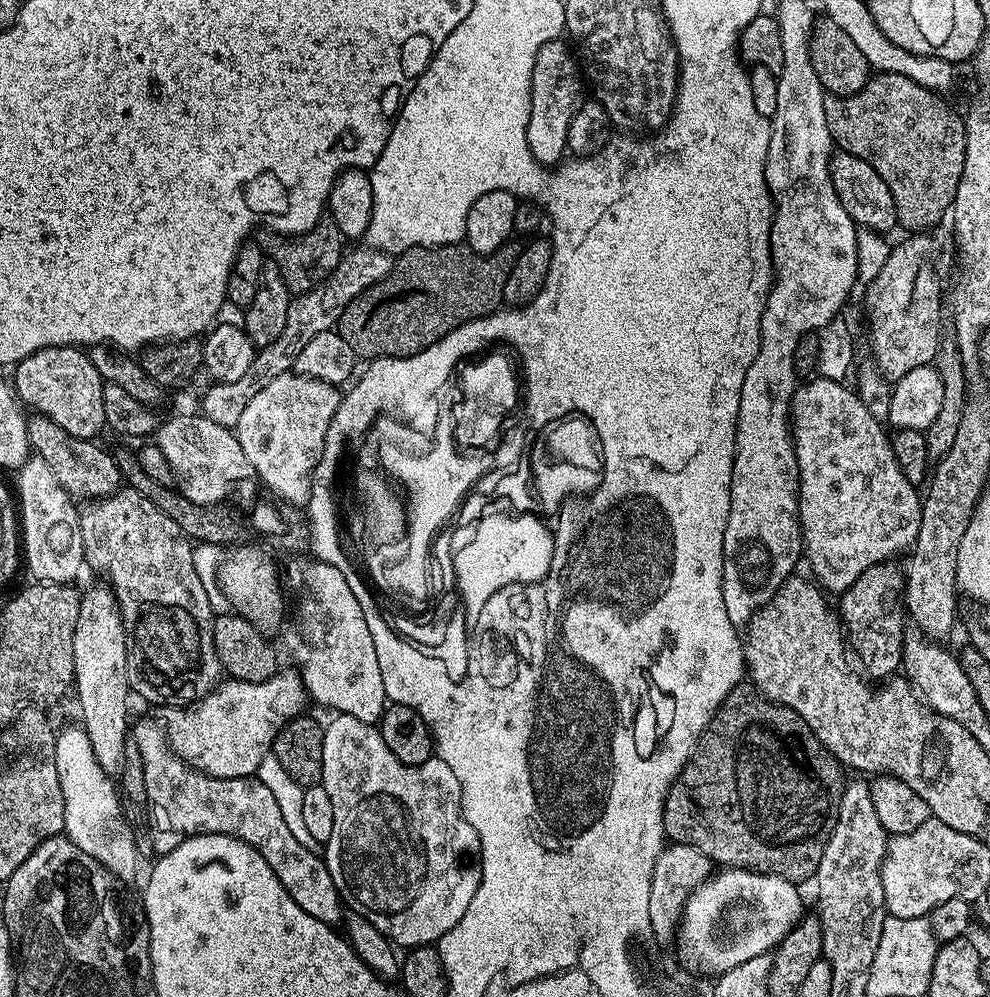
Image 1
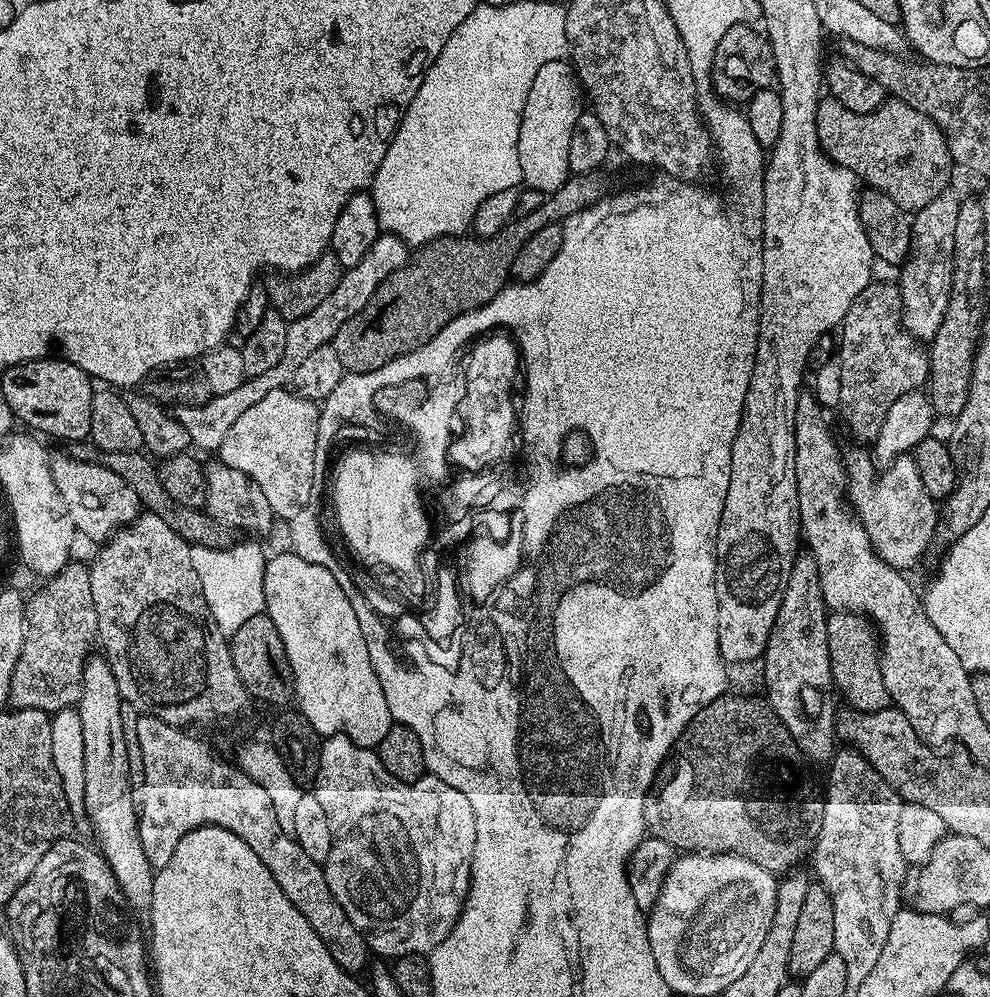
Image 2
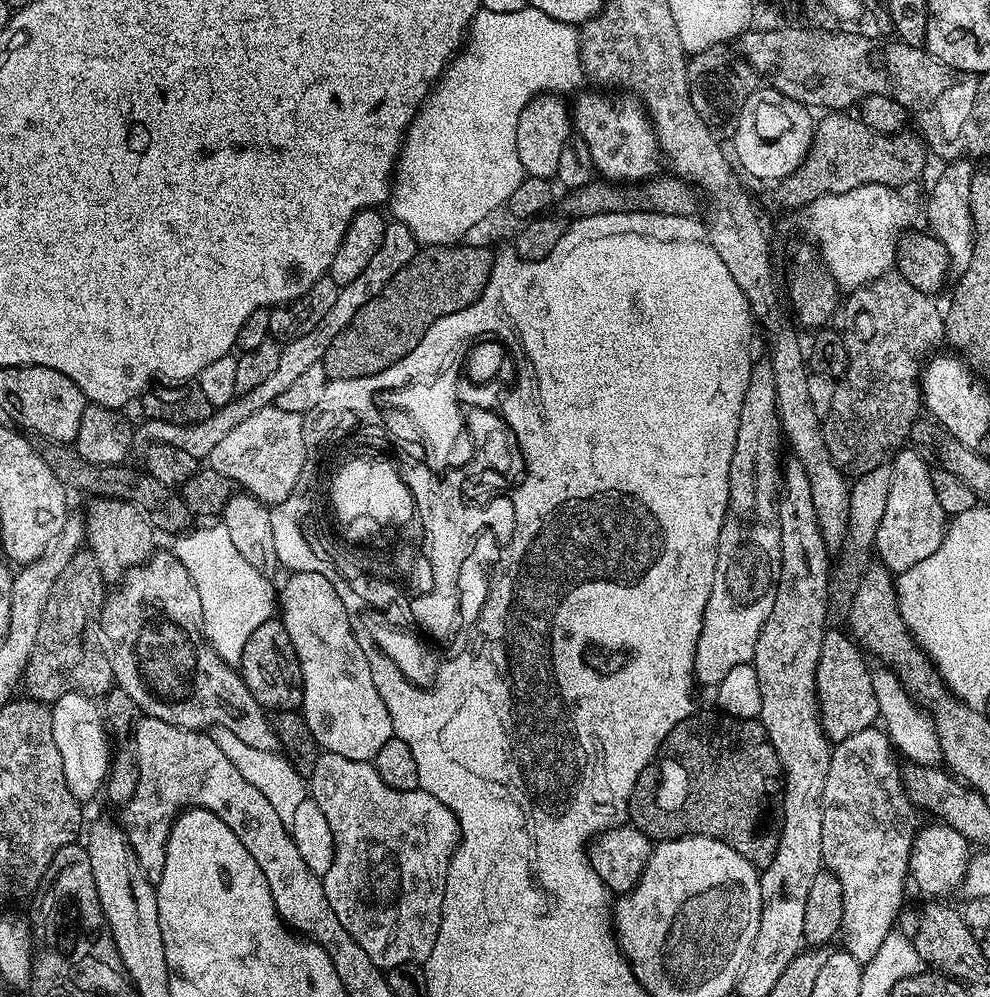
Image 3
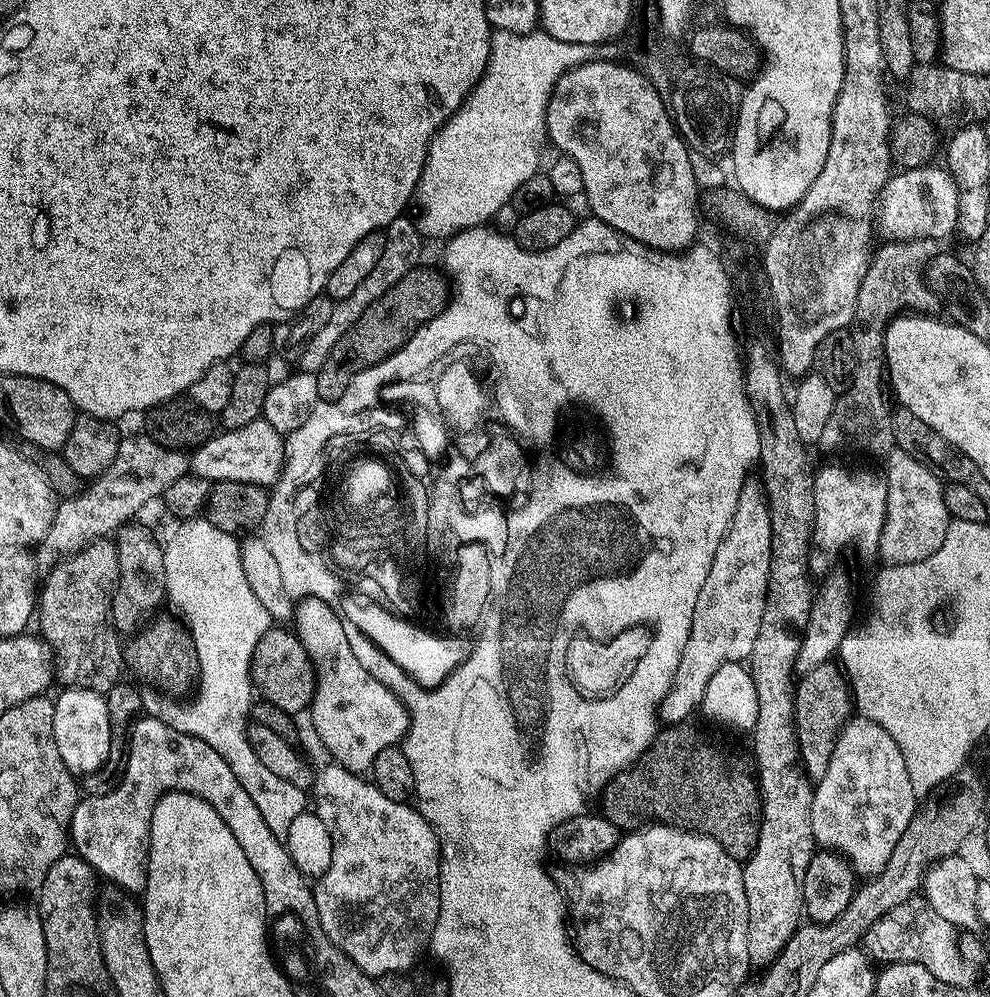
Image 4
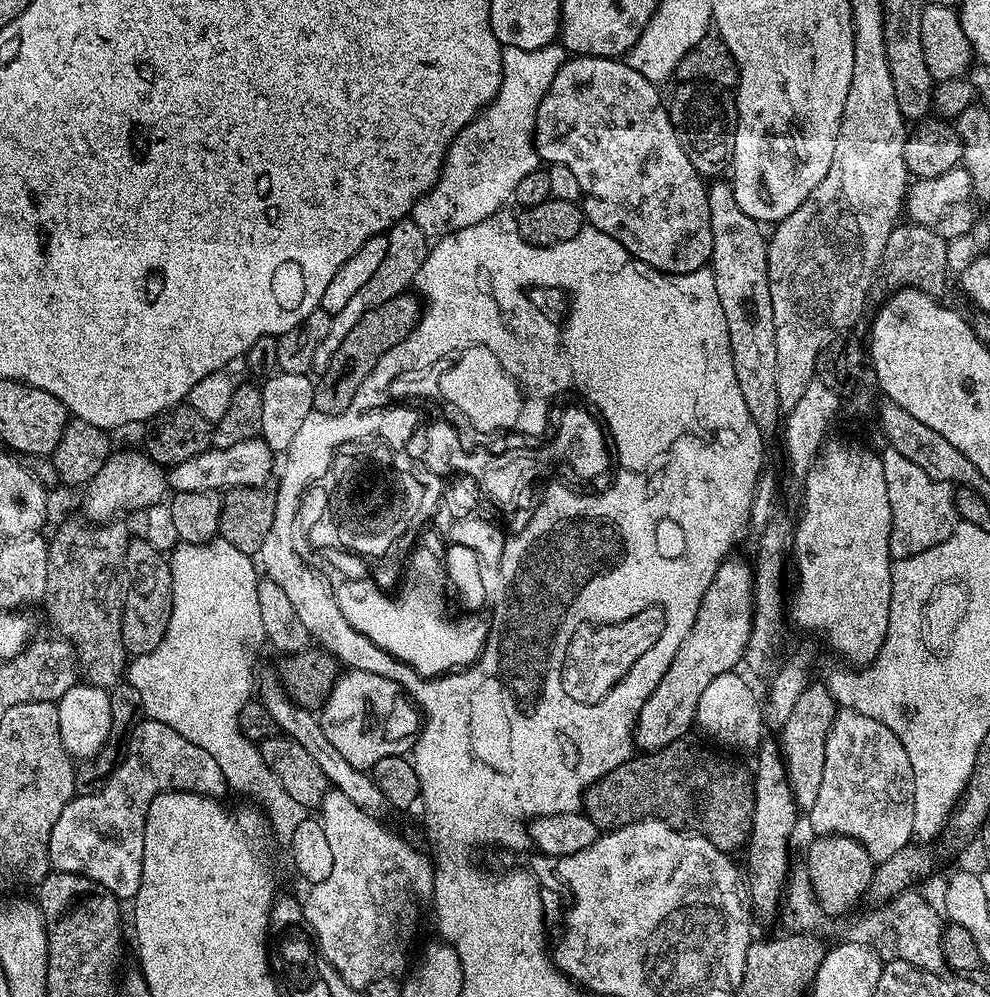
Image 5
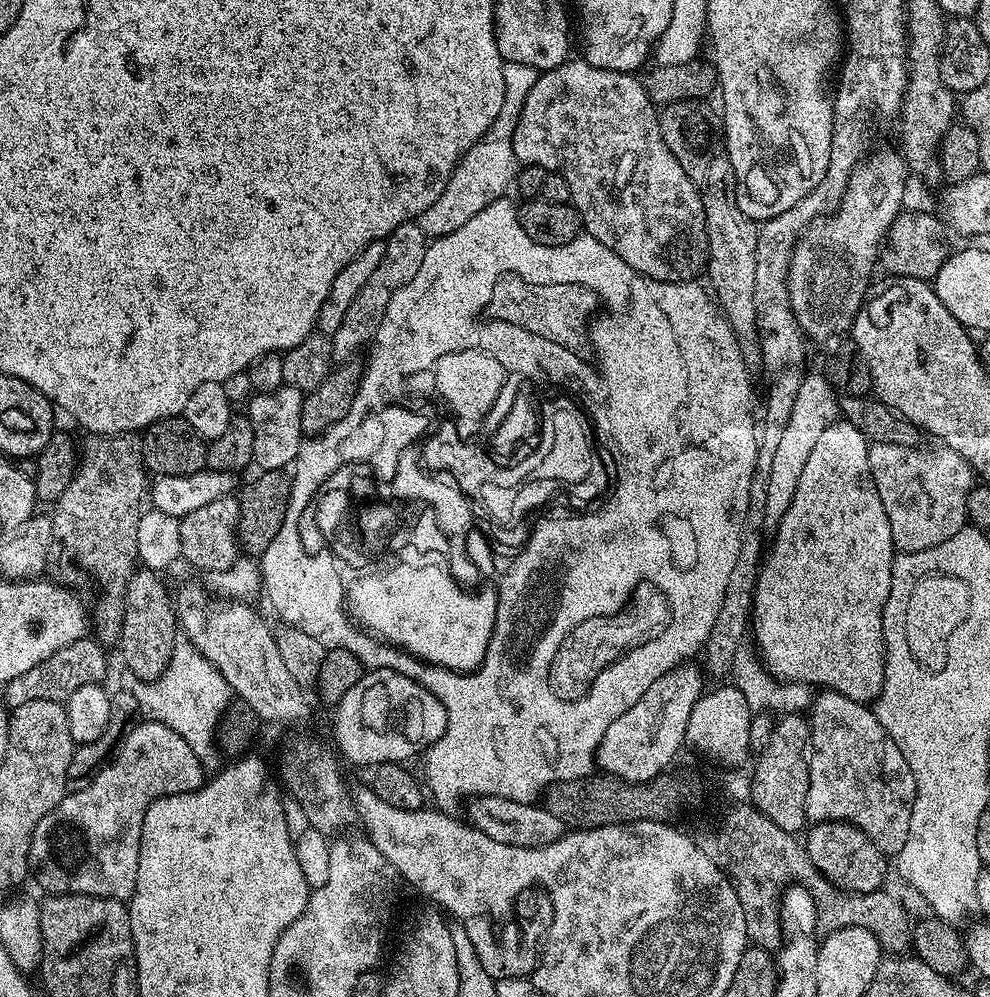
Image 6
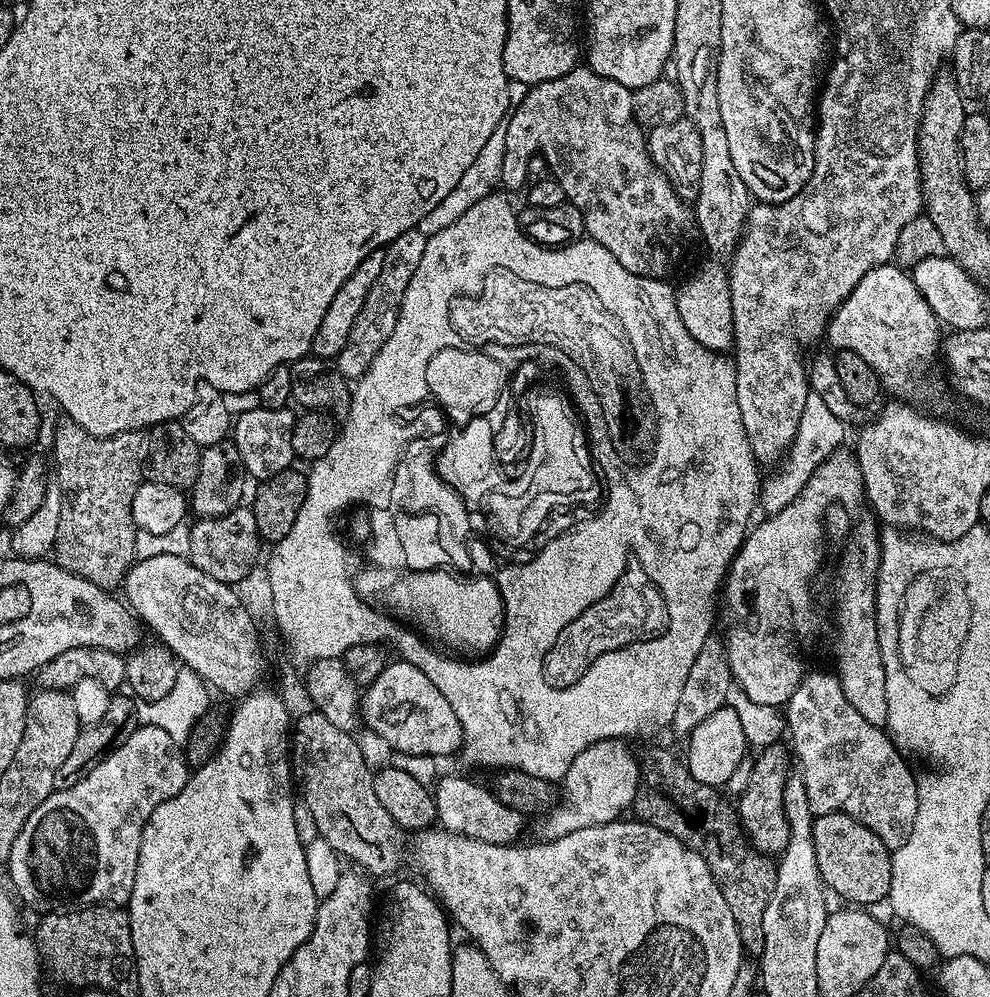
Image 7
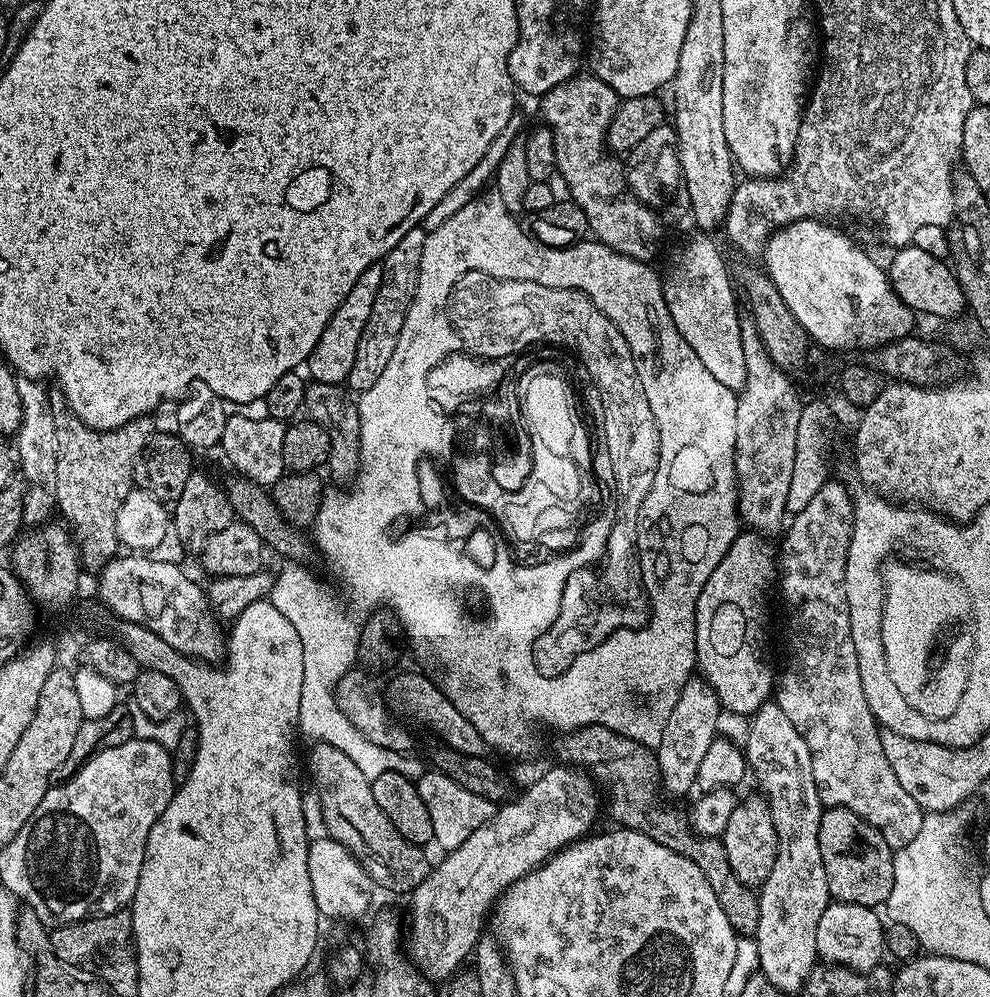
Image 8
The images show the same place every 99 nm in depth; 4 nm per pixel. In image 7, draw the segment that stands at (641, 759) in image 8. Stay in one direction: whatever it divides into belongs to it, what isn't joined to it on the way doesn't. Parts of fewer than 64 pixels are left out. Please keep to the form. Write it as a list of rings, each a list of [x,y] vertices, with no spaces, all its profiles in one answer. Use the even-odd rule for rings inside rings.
[[[652,748],[642,756],[642,784],[636,793],[634,805],[635,819],[650,826],[658,826],[658,830],[666,830],[674,838],[678,838],[690,850],[694,850],[710,866],[710,874],[714,874],[714,882],[722,890],[722,898],[726,898],[726,906],[730,906],[730,914],[734,914],[734,922],[738,926],[740,947],[749,957],[758,958],[764,952],[764,935],[762,934],[762,914],[768,905],[770,894],[776,881],[777,861],[765,856],[757,848],[753,848],[740,827],[740,818],[735,807],[732,808],[719,796],[715,787],[703,785],[695,781],[690,774],[687,763],[680,760],[672,752],[664,748]]]

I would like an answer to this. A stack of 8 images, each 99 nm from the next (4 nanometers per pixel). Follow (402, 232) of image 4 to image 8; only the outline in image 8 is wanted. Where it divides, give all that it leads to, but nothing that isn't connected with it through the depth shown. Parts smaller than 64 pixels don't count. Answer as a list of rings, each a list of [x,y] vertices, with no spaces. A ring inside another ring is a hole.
[[[423,227],[412,228],[406,234],[406,238],[402,238],[402,242],[398,242],[398,246],[394,246],[394,250],[390,250],[382,261],[382,286],[378,290],[378,298],[374,298],[370,319],[366,321],[366,330],[362,330],[362,338],[358,338],[354,370],[350,370],[346,381],[347,387],[353,393],[359,394],[370,390],[370,386],[378,382],[382,370],[386,370],[386,362],[390,362],[390,357],[394,354],[394,346],[398,346],[398,334],[402,334],[406,310],[410,310],[410,302],[414,298],[415,286],[419,280],[419,262],[422,260],[425,235]]]

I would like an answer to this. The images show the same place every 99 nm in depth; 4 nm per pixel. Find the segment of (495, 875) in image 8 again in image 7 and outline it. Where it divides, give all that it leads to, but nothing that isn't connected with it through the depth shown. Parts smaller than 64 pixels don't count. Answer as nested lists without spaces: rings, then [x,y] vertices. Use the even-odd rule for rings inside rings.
[[[620,738],[611,740],[599,740],[589,746],[587,754],[574,758],[570,762],[570,770],[566,770],[564,779],[558,788],[558,802],[552,805],[549,812],[539,817],[541,841],[557,840],[566,838],[566,834],[574,834],[574,830],[582,830],[590,826],[608,824],[612,820],[619,820],[625,815],[624,812],[636,803],[636,793],[642,787],[642,764],[641,761],[627,748],[625,741]]]

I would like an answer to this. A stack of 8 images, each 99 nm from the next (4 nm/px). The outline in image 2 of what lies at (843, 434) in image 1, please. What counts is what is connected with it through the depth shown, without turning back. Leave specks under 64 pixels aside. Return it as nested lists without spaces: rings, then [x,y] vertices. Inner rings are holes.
[[[856,452],[852,461],[851,458],[847,461],[846,499],[856,519],[866,530],[876,555],[882,557],[891,568],[909,570],[923,558],[932,539],[937,539],[937,501],[926,494],[926,486],[922,486],[922,478],[918,478],[918,466],[911,455],[899,456],[883,469],[881,476],[876,476],[877,465],[869,453],[868,456],[864,452]]]

